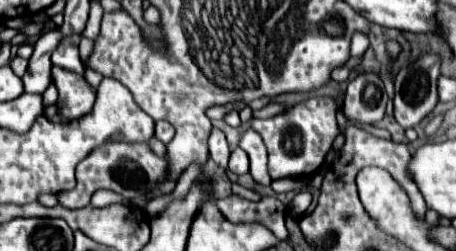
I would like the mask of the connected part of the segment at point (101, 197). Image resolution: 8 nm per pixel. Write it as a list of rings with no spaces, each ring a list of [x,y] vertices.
[[[97,191],[91,199],[93,207],[107,207],[113,203],[125,203],[125,197],[119,197],[119,193],[113,193],[113,191]]]

